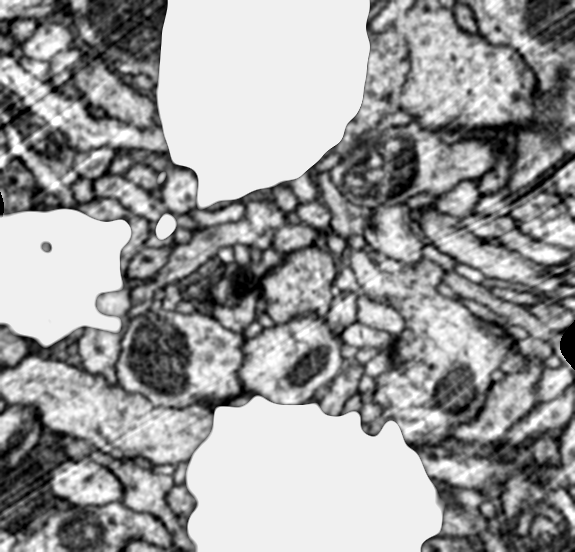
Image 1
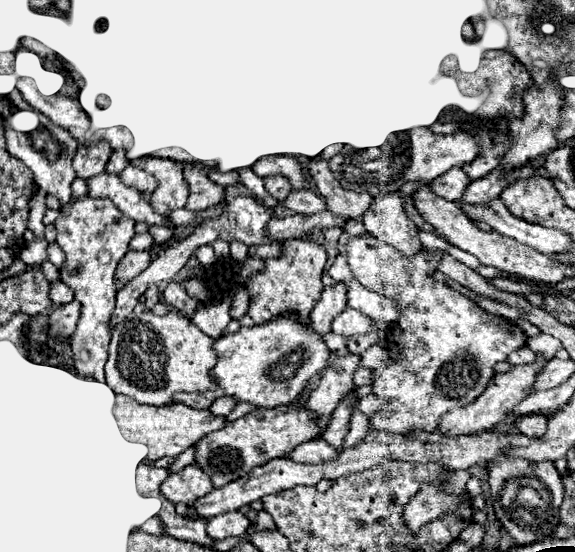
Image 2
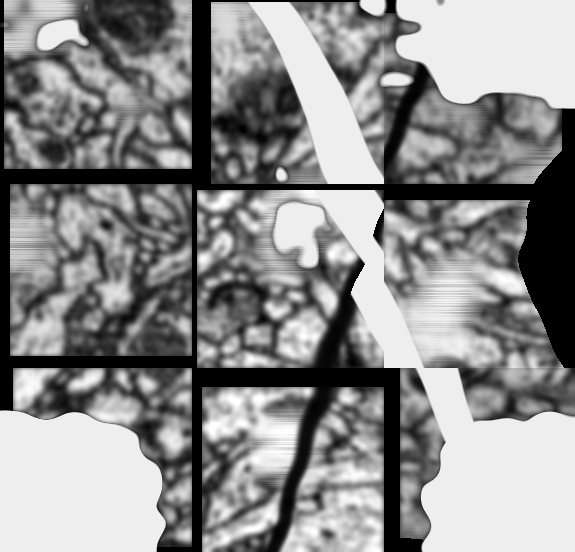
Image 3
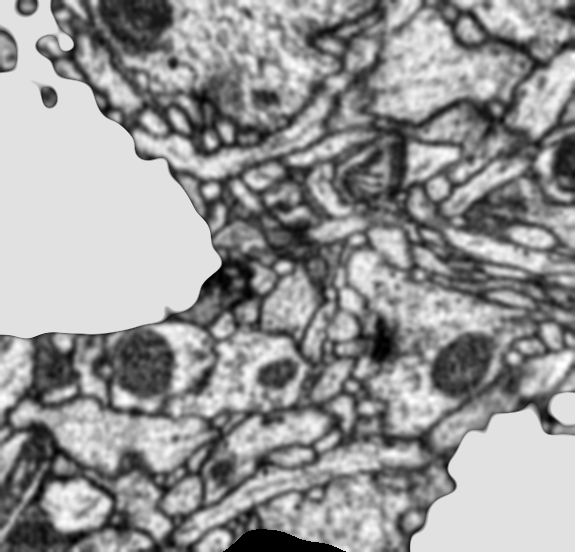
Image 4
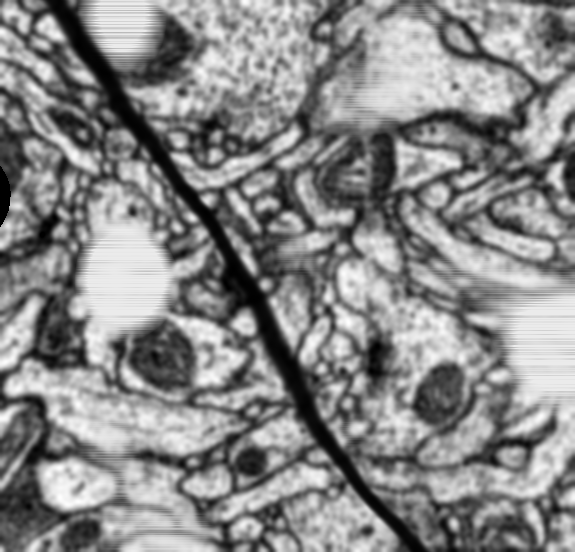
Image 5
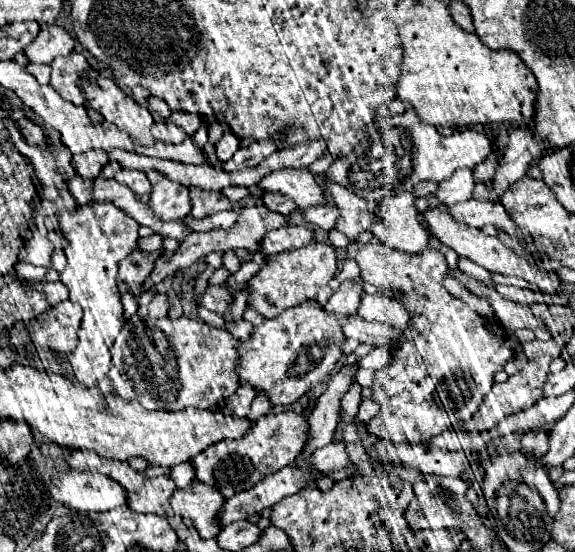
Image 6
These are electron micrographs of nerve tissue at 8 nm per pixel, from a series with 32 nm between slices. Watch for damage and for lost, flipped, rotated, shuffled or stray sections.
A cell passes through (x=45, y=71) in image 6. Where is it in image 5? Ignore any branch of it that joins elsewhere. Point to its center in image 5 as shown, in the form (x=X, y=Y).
(x=43, y=47)

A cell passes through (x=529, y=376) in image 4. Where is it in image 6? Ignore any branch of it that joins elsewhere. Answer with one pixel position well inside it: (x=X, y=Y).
(x=566, y=381)

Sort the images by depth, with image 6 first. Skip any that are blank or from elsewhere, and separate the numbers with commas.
6, 1, 2, 5, 4, 3

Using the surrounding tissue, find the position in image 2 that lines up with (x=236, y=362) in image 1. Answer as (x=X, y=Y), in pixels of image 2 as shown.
(x=214, y=360)

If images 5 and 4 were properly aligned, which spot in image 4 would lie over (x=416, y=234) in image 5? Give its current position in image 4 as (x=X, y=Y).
(x=424, y=225)

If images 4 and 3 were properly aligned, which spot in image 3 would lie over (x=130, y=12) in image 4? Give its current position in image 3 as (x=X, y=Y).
(x=129, y=13)

